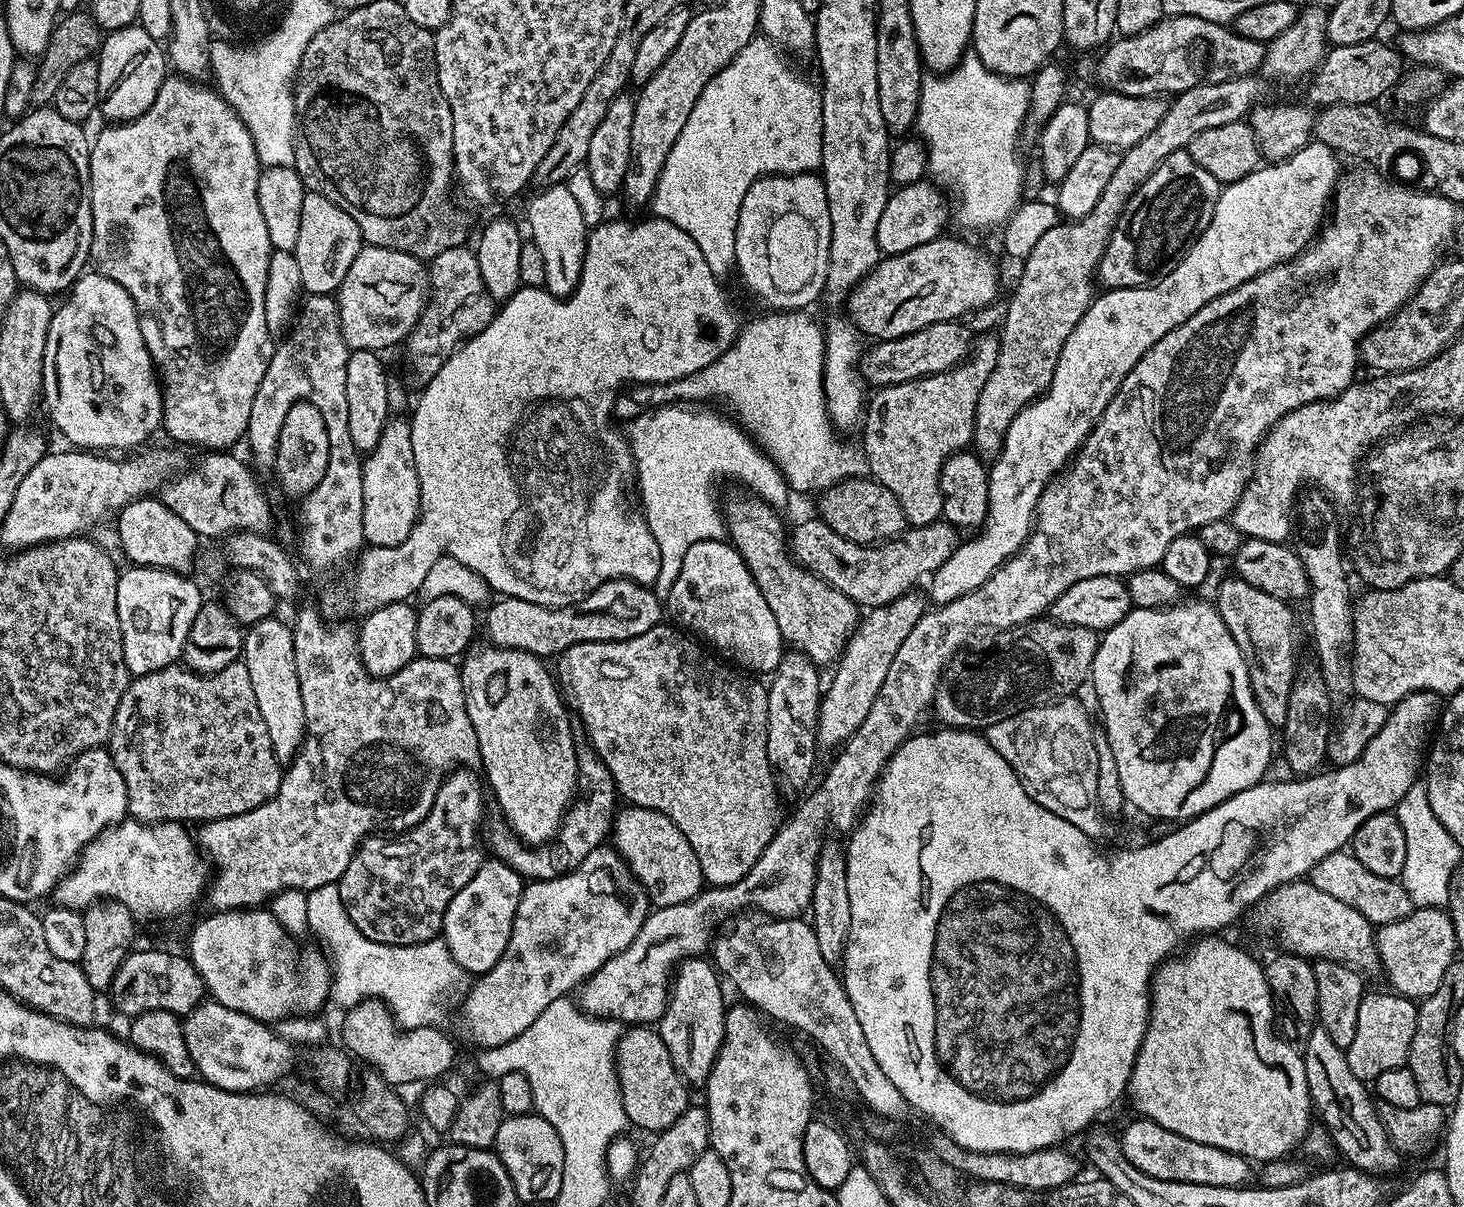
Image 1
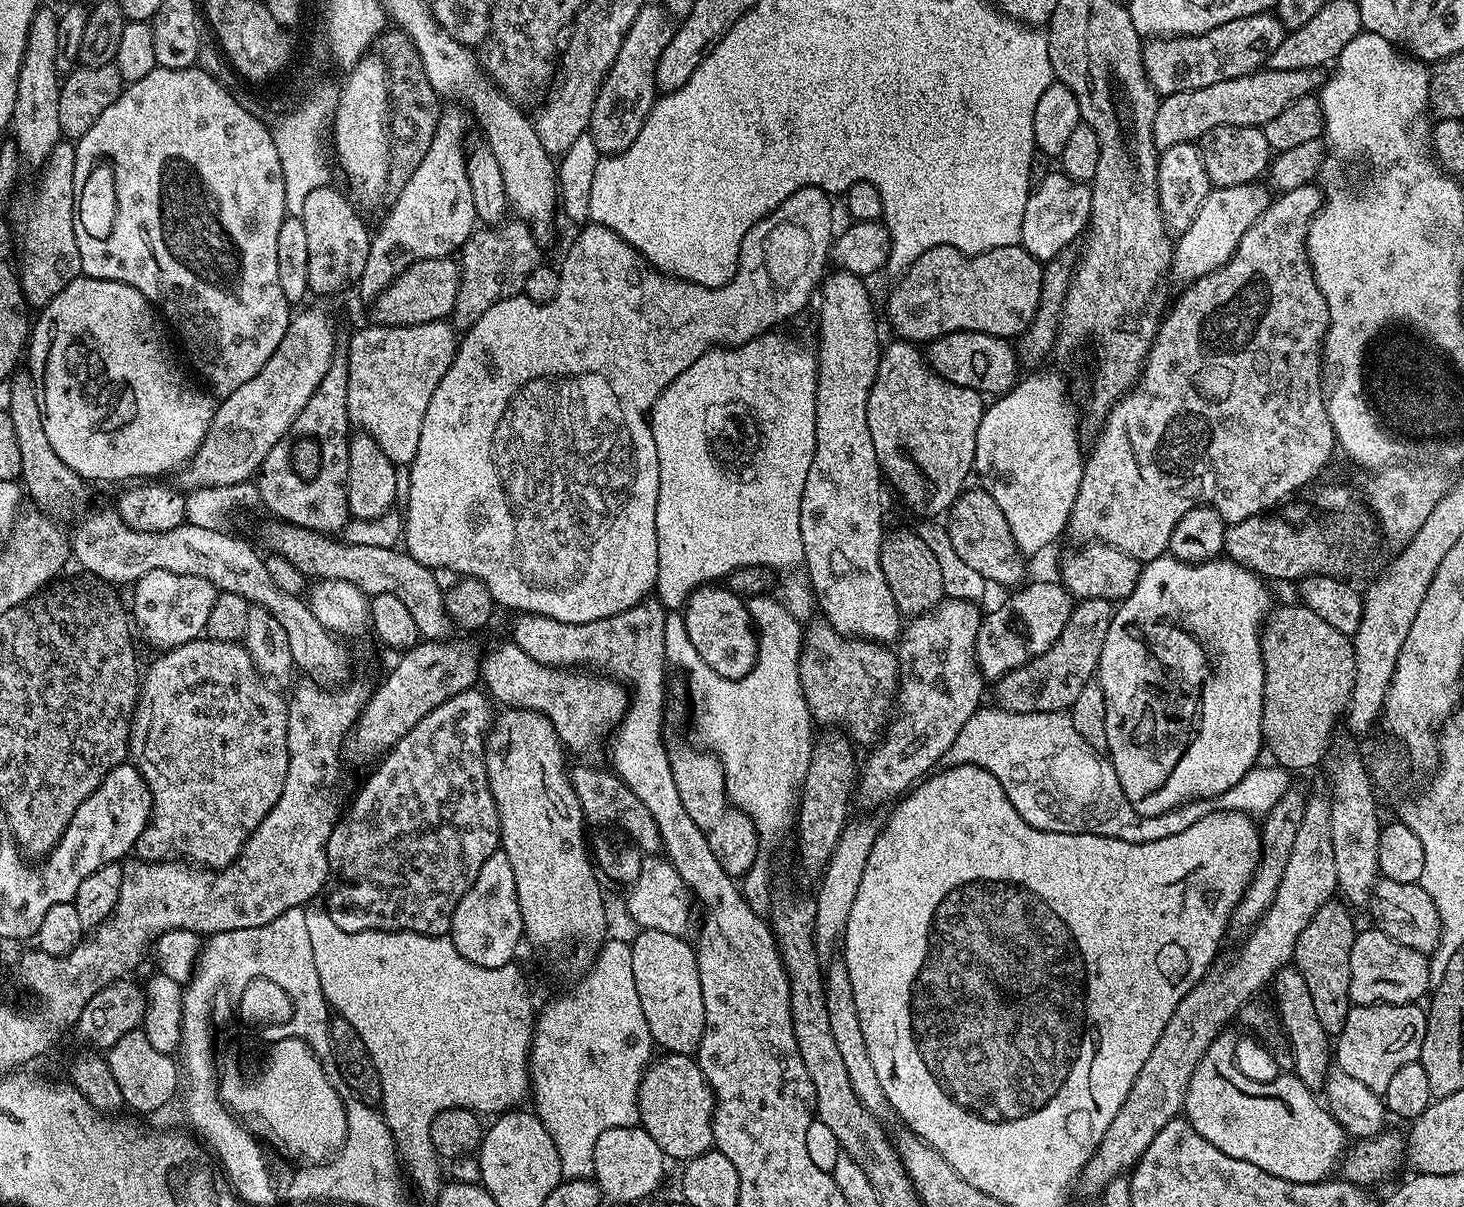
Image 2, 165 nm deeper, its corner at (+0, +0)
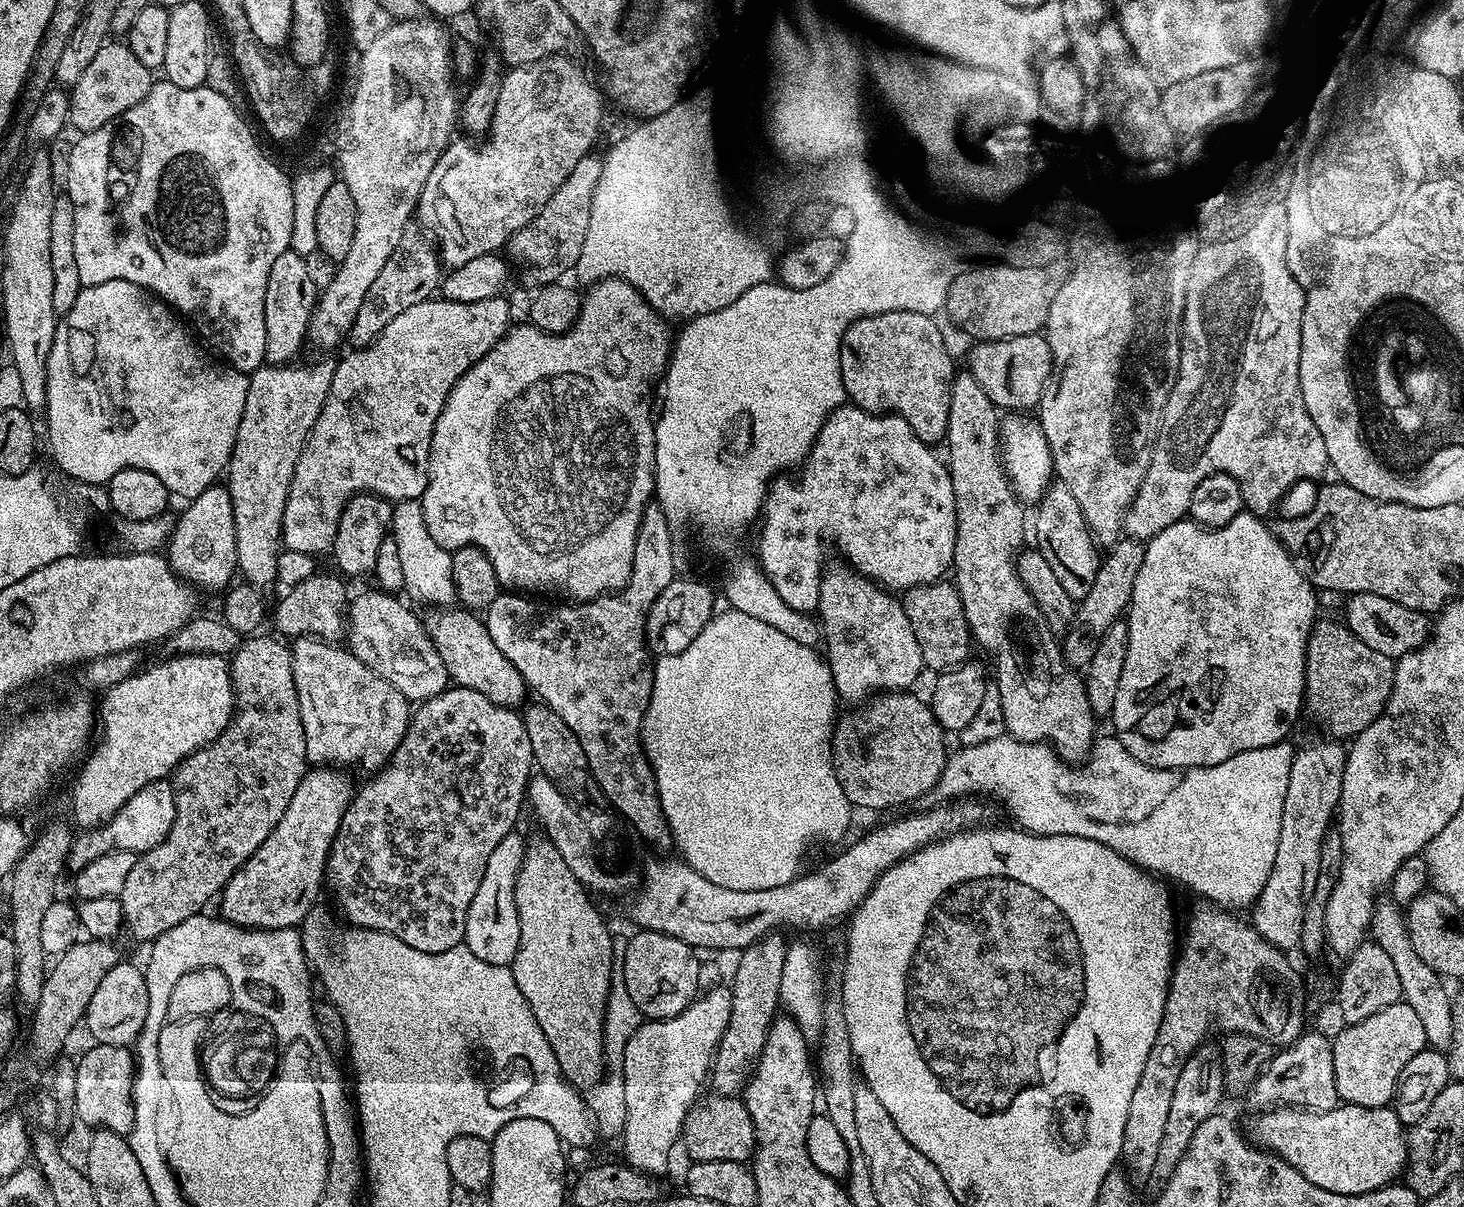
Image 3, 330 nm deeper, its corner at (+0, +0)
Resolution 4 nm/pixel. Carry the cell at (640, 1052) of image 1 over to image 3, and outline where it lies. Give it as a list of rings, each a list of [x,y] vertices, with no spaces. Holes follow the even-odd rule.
[[[718,1096],[697,1099],[684,1120],[682,1148],[688,1151],[688,1160],[695,1162],[714,1162],[729,1160],[739,1164],[751,1161],[756,1150],[756,1131],[750,1118],[750,1110],[746,1110],[743,1099],[734,1096]]]

